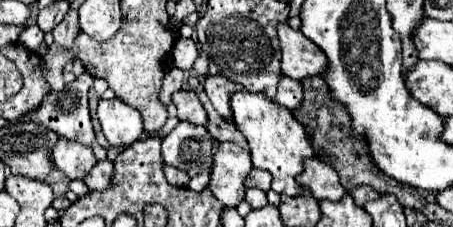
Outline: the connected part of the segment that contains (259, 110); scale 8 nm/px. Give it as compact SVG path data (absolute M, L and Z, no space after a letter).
M248 91L232 93L230 107L232 107L234 125L248 141L252 165L256 169L272 173L272 189L276 193L300 195L302 187L296 183L296 175L302 171L302 161L306 157L314 157L314 151L310 139L306 137L304 127L294 119L292 111L280 107L274 101L268 101L266 95L248 93Z

